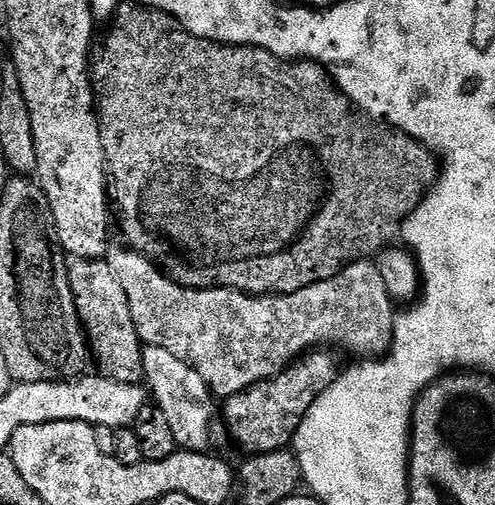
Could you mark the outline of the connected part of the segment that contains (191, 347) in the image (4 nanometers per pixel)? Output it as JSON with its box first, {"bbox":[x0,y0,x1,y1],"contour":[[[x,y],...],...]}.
{"bbox":[107,248,395,399],"contour":[[[132,248],[124,249],[110,249],[107,261],[127,294],[131,316],[134,317],[142,343],[145,346],[167,348],[167,352],[193,366],[218,399],[230,398],[251,384],[262,382],[264,378],[284,374],[302,354],[318,348],[342,346],[353,354],[361,354],[357,356],[384,356],[390,353],[393,345],[395,300],[387,292],[387,284],[383,284],[383,276],[376,261],[352,262],[331,280],[311,284],[299,292],[258,296],[245,294],[242,290],[195,290],[191,286],[181,286],[158,263],[150,262],[146,255]]]}

